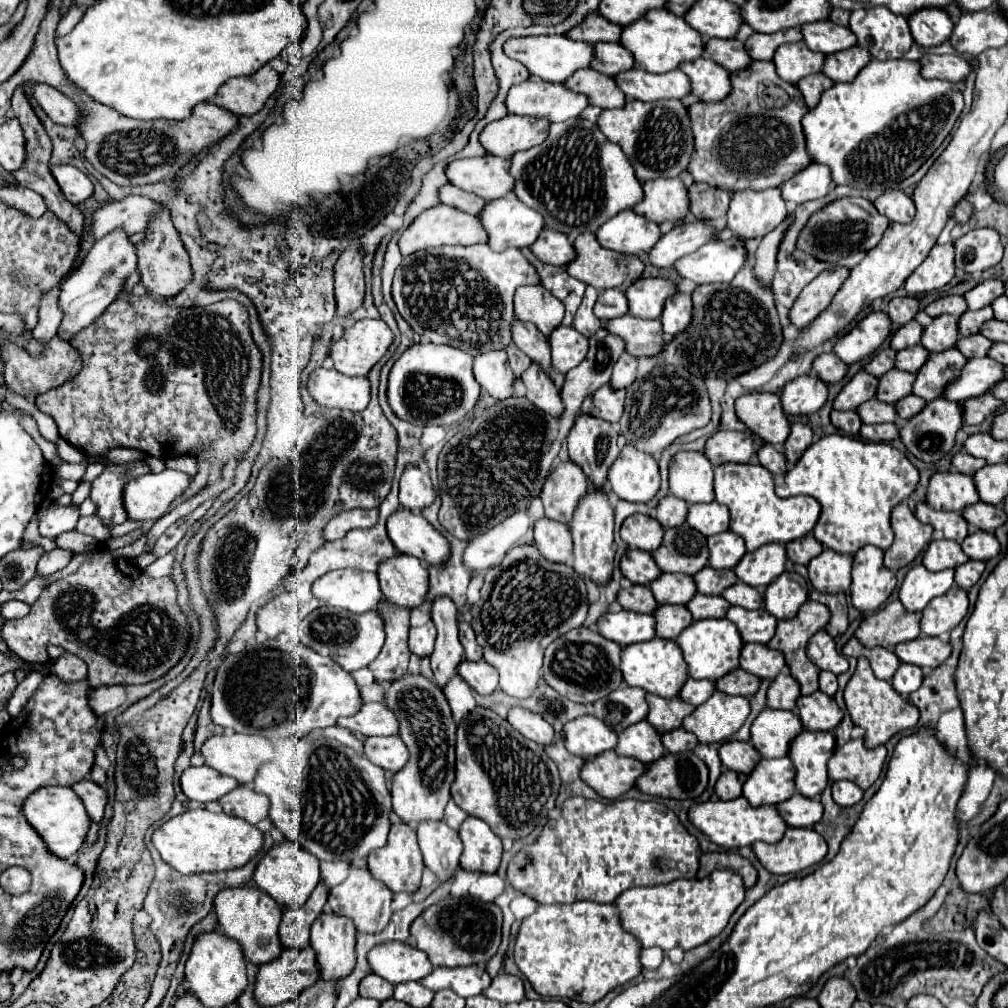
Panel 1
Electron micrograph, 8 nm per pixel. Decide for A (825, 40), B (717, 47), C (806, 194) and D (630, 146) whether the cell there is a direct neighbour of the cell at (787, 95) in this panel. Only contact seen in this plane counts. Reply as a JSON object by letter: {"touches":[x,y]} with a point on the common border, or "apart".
{"A":"apart","B":{"touches":[742,69]},"C":{"touches":[795,175]},"D":{"touches":[693,136]}}

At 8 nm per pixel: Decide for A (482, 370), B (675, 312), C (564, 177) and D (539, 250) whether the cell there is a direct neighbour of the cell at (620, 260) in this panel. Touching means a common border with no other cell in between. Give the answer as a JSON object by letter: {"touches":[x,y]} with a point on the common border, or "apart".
{"A":"apart","B":"apart","C":{"touches":[583,234]},"D":{"touches":[575,252]}}

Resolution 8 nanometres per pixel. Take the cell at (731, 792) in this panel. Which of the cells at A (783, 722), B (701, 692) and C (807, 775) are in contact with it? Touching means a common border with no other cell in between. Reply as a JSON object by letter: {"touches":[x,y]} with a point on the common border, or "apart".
{"A":"apart","B":"apart","C":"apart"}

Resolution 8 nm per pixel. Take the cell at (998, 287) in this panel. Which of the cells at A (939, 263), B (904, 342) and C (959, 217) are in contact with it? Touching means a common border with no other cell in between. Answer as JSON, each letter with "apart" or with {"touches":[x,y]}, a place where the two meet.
{"A":"apart","B":"apart","C":"apart"}

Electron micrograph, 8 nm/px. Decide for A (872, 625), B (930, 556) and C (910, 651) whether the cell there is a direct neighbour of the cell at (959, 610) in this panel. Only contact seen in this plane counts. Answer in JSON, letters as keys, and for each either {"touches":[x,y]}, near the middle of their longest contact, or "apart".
{"A":{"touches":[919,624]},"B":"apart","C":{"touches":[932,636]}}

